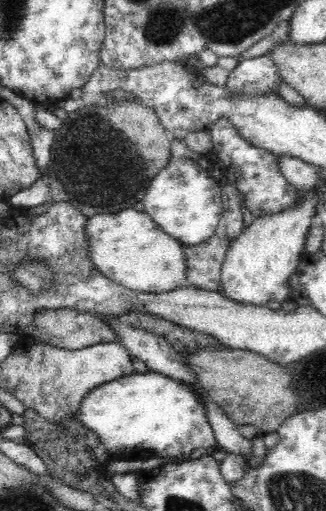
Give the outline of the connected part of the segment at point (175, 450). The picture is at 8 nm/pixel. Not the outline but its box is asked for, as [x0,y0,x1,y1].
[79,372,217,457]

